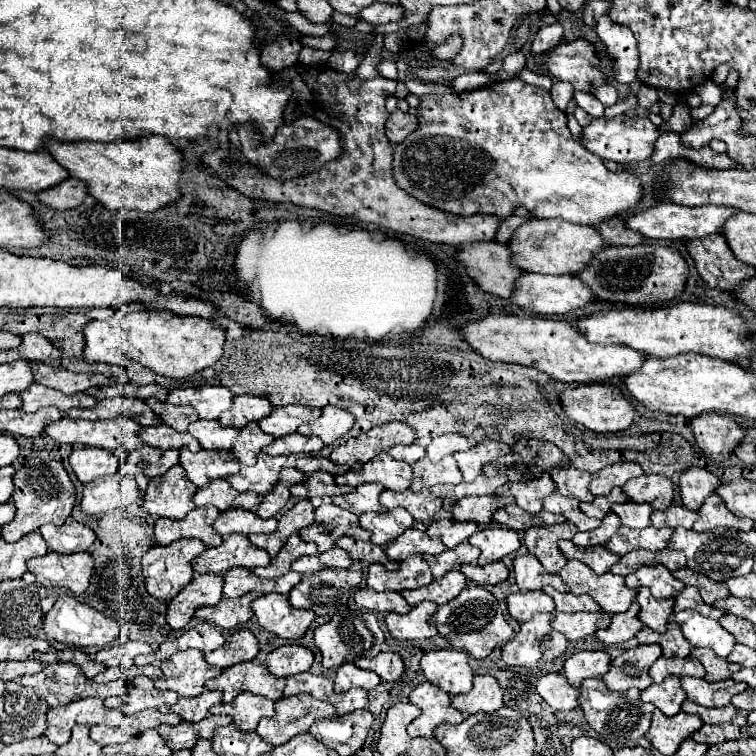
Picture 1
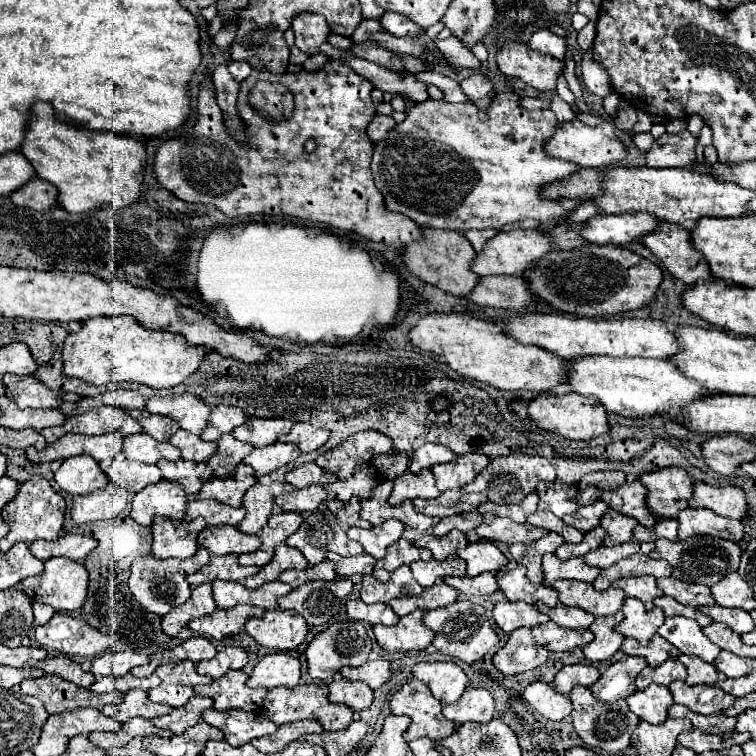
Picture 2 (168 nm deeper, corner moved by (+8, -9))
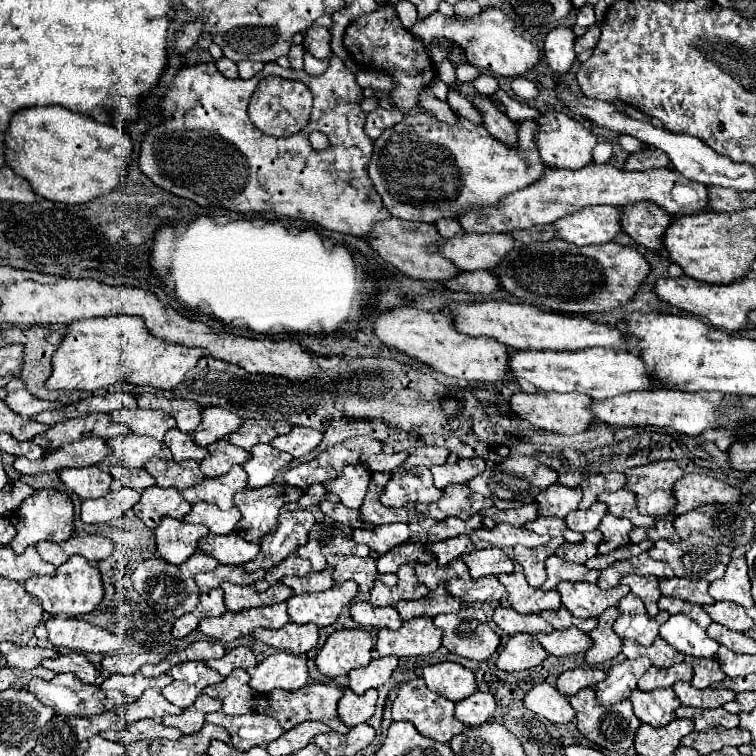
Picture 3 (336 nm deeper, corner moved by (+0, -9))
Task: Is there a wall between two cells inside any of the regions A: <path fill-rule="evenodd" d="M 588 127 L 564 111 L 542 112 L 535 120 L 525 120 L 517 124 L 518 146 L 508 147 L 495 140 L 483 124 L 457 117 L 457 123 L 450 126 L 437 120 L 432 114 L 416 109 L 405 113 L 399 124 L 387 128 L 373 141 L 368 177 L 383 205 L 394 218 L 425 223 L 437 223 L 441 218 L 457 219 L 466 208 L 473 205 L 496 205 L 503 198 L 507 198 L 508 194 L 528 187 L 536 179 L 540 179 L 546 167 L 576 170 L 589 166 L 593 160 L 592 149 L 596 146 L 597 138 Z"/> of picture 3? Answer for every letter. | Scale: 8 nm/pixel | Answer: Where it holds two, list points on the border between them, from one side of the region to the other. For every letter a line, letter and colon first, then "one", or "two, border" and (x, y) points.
A: two, border (535, 120), (536, 127), (533, 131), (534, 145), (539, 158), (547, 166)

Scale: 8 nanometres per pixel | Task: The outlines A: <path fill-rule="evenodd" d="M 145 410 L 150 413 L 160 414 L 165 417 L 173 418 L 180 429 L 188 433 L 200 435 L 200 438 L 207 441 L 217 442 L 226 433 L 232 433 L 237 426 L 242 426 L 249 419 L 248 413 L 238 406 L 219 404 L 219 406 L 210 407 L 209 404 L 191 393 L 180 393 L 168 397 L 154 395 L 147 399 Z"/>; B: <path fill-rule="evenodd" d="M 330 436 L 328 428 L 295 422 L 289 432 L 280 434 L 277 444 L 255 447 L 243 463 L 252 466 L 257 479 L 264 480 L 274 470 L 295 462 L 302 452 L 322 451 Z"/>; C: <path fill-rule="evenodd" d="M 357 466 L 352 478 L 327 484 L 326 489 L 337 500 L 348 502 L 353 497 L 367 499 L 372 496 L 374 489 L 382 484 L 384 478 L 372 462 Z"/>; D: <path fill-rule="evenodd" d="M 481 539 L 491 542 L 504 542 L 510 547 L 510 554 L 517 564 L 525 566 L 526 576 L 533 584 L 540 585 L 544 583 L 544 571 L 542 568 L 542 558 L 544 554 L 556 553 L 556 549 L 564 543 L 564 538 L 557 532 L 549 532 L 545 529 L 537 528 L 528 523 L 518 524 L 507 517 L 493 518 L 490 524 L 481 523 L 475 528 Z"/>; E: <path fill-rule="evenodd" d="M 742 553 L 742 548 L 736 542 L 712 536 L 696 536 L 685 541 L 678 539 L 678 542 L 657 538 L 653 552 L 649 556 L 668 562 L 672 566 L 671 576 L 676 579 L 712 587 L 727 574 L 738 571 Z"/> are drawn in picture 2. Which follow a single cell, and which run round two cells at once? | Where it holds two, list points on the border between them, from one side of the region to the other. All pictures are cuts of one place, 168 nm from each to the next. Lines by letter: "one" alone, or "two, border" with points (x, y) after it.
A: two, border (211, 407), (207, 423), (199, 434)
B: two, border (279, 441), (289, 441), (295, 444), (301, 452)
C: one
D: two, border (549, 533), (545, 533), (528, 543), (514, 542), (509, 545)
E: one

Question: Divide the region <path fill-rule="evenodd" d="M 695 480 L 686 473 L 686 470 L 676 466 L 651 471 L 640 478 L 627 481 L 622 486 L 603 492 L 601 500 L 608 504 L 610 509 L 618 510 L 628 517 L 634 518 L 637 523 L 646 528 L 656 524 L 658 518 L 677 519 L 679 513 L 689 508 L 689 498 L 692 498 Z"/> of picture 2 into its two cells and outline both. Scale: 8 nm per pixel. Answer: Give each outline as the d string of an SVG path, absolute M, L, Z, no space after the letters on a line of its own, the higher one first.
M676 466L651 471L638 478L646 489L645 503L658 518L677 519L679 513L689 508L689 498L692 498L695 480L686 473L686 470Z
M638 479L627 481L622 486L603 492L601 500L608 504L610 509L618 510L628 517L634 518L637 523L646 528L656 524L658 517L651 512L645 503L646 489Z

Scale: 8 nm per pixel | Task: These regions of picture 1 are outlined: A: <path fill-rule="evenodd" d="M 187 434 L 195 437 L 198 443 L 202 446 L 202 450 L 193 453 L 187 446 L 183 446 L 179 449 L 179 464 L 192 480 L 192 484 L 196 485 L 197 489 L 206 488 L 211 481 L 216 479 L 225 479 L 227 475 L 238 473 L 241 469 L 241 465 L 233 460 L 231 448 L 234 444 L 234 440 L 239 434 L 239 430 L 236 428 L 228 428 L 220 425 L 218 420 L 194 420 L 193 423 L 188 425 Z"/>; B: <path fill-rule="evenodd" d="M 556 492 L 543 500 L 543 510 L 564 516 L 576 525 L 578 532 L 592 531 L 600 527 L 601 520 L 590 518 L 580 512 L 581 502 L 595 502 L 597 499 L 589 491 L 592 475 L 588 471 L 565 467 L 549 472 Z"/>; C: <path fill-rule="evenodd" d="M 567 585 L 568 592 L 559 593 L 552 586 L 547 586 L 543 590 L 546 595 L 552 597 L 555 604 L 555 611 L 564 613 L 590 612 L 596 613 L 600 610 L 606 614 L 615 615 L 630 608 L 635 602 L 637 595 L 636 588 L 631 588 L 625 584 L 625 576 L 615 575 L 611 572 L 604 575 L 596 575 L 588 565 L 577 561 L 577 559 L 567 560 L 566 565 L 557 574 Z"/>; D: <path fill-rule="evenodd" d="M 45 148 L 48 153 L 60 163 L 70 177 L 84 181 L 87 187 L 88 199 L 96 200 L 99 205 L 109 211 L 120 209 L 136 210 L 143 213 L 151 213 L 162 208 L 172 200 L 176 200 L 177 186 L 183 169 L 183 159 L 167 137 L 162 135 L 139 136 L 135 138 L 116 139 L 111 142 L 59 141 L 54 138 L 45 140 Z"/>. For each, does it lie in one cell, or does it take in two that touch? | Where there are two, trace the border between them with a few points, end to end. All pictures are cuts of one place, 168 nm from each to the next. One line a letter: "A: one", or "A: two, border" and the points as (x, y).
A: two, border (202, 449), (216, 449), (230, 450)
B: two, border (556, 492), (565, 496), (574, 496), (581, 501)
C: two, border (568, 591), (576, 594), (587, 594), (601, 609)
D: one

